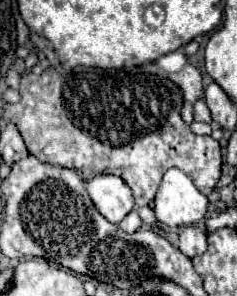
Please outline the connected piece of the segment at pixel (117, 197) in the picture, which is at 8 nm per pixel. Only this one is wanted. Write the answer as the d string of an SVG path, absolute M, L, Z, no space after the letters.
M101 174L91 178L87 182L87 192L95 208L113 224L119 224L135 208L129 186L117 176Z

